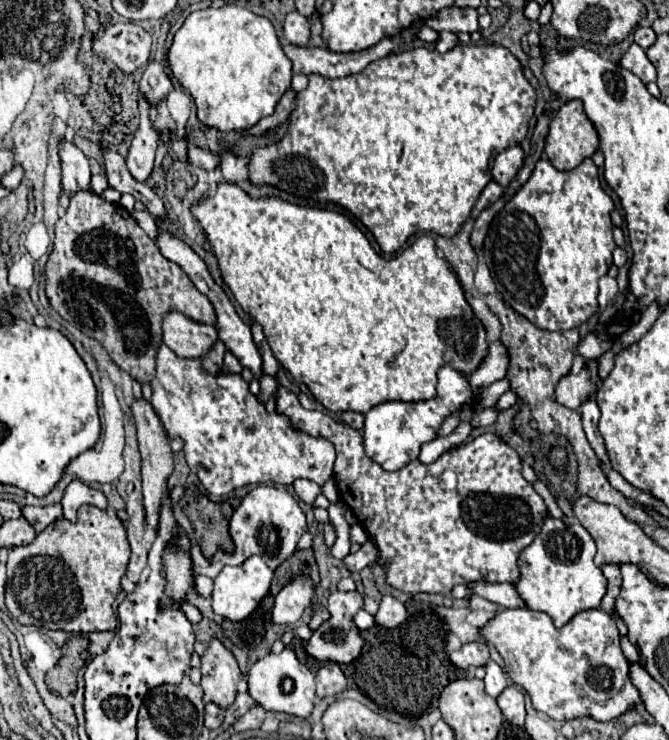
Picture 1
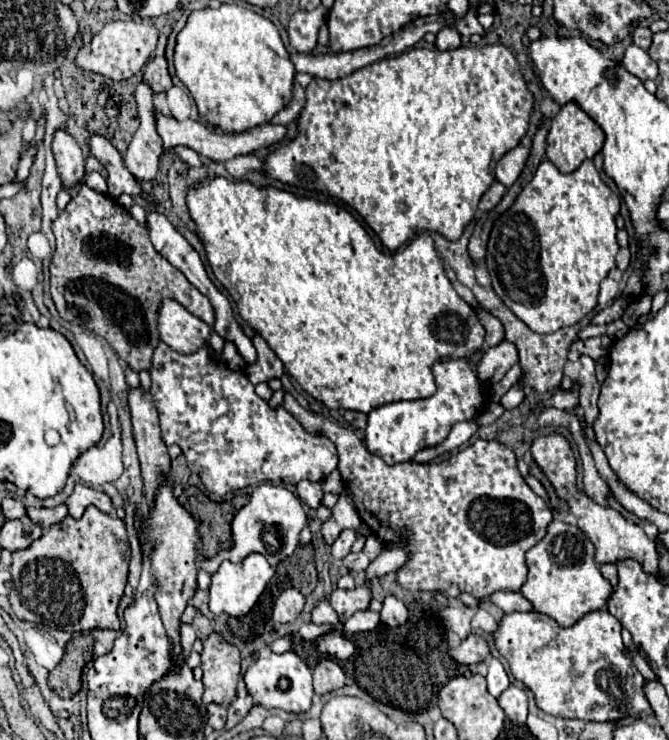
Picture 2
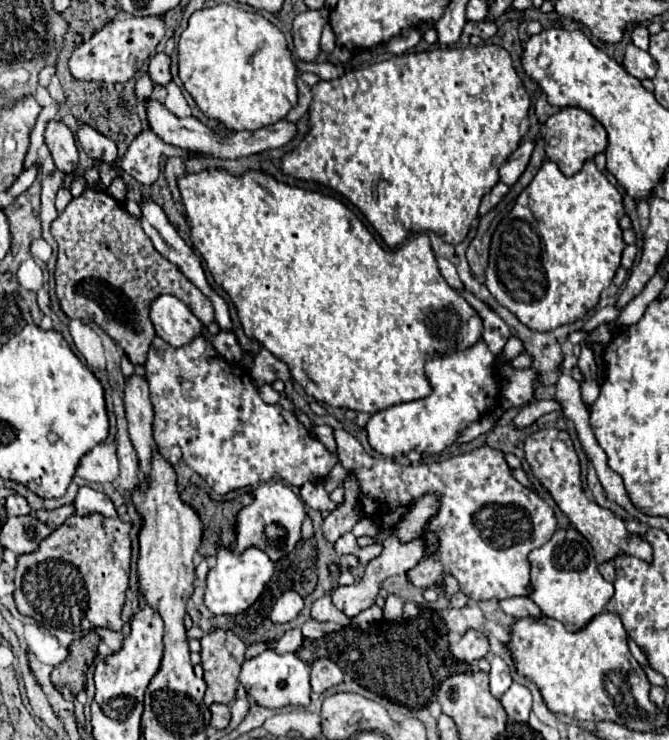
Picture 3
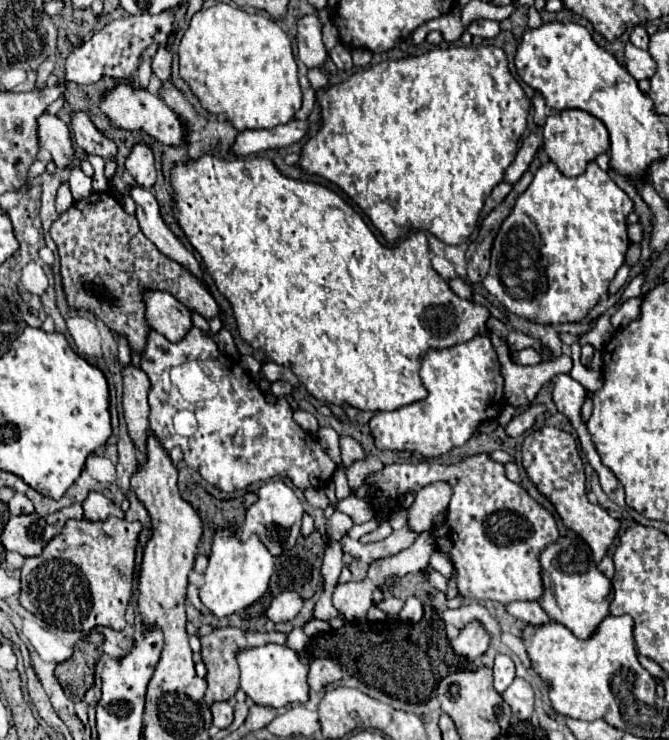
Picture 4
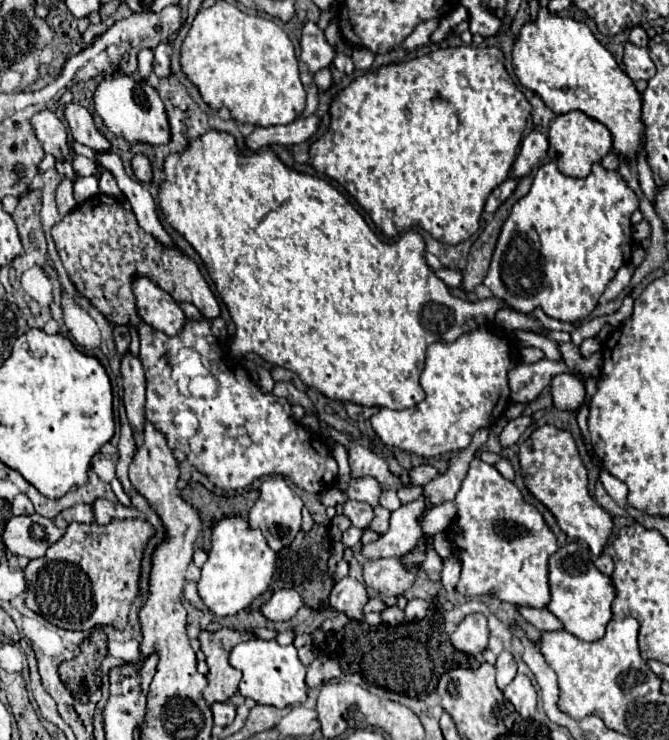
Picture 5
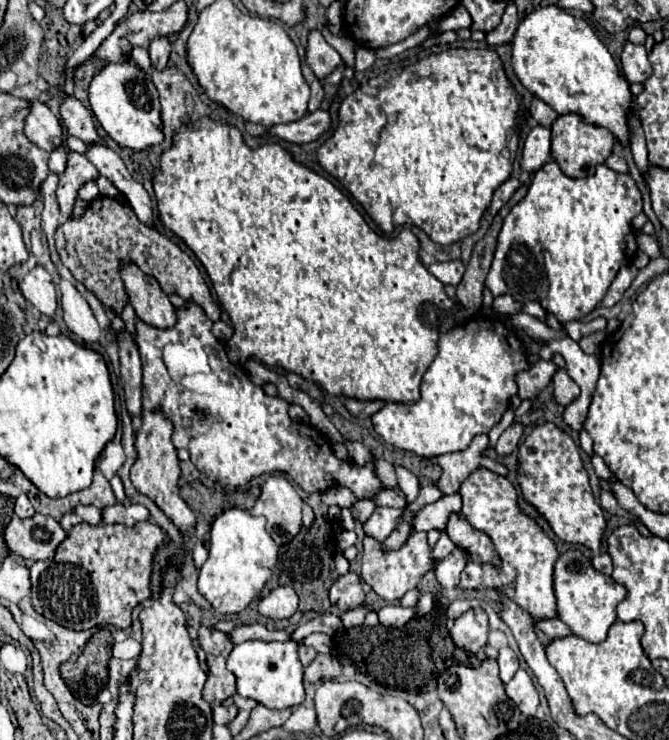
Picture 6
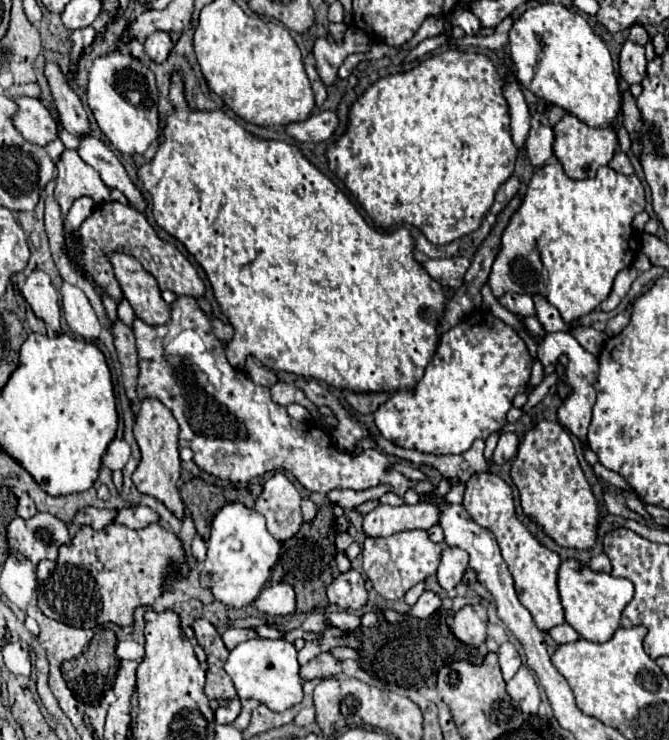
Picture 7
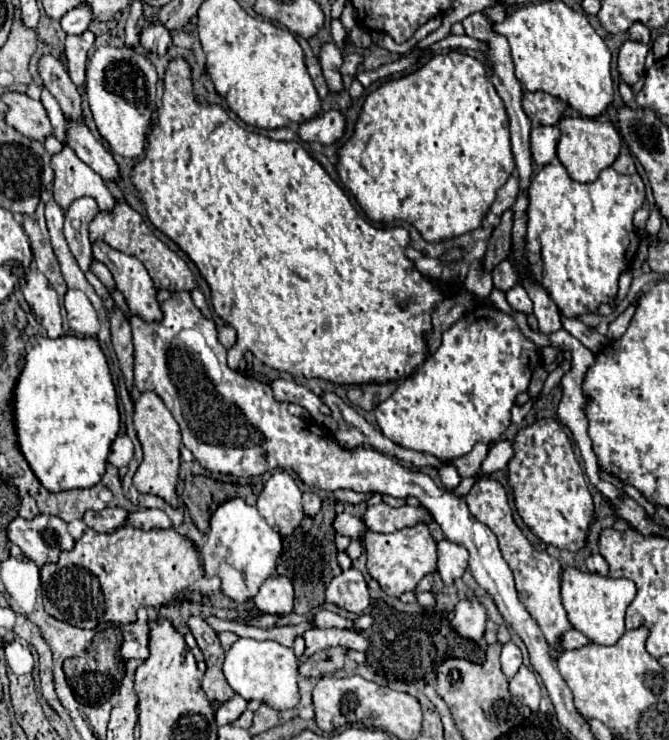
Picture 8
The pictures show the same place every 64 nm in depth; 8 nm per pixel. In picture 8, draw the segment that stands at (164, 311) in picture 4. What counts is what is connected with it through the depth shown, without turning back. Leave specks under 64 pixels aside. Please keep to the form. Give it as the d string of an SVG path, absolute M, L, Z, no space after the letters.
M94 242L92 254L96 260L110 268L116 280L116 288L124 294L132 314L140 316L146 322L156 322L162 318L154 282L138 258L118 252L104 242Z

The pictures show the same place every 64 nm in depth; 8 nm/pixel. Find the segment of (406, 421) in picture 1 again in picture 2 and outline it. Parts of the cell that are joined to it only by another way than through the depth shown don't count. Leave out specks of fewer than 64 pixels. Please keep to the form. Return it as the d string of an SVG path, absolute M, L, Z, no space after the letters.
M478 352L470 360L442 360L434 364L432 374L436 378L438 392L430 398L414 402L390 402L374 408L368 414L364 438L368 452L382 458L388 466L408 462L422 448L442 442L456 422L474 420L488 400L488 388L476 378L476 362L480 360L480 356L482 352Z

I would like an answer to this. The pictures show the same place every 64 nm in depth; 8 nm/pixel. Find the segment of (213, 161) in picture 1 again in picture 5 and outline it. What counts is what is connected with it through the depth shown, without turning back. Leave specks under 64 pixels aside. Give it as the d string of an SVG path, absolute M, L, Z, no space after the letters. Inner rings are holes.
M152 48L142 50L142 52L138 54L138 74L140 74L142 80L148 80L148 76L152 74L152 60L154 60ZM136 154L136 156L130 160L130 166L132 166L134 176L136 176L142 184L152 182L152 164L150 164L150 160L148 160L146 154Z

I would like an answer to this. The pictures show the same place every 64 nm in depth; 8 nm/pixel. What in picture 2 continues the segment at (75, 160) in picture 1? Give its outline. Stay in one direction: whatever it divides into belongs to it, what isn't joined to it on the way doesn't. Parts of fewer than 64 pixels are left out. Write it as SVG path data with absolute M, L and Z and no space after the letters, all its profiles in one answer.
M58 130L54 134L52 150L54 150L54 158L58 164L58 172L60 172L64 188L70 190L78 186L86 176L86 160L76 140L68 132Z

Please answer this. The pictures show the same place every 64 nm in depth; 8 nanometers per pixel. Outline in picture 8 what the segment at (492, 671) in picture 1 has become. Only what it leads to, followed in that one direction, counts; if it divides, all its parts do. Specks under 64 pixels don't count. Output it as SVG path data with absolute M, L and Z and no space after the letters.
M506 642L502 646L500 664L502 664L502 672L506 678L512 678L518 672L518 668L522 666L522 652L518 650L518 646L514 642Z

